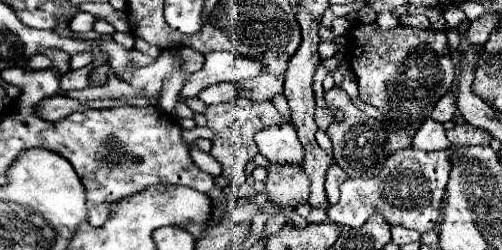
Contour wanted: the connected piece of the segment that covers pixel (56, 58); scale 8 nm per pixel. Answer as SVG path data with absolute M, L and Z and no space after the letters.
M50 48L45 49L43 55L51 59L49 69L55 69L61 75L64 75L71 70L69 66L71 56L68 53Z

